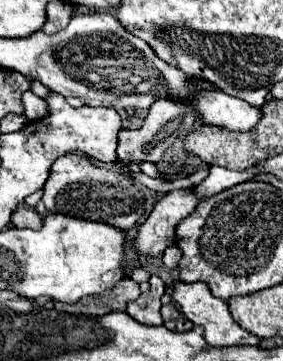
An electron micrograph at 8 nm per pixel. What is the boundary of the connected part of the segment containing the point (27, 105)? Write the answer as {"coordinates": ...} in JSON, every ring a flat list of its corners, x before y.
{"coordinates":[[23,92,23,114,27,116,27,120,39,120,39,118,43,118,45,114,47,114,47,104,45,104,45,100,43,98,39,98,39,96,35,96,33,92]]}

